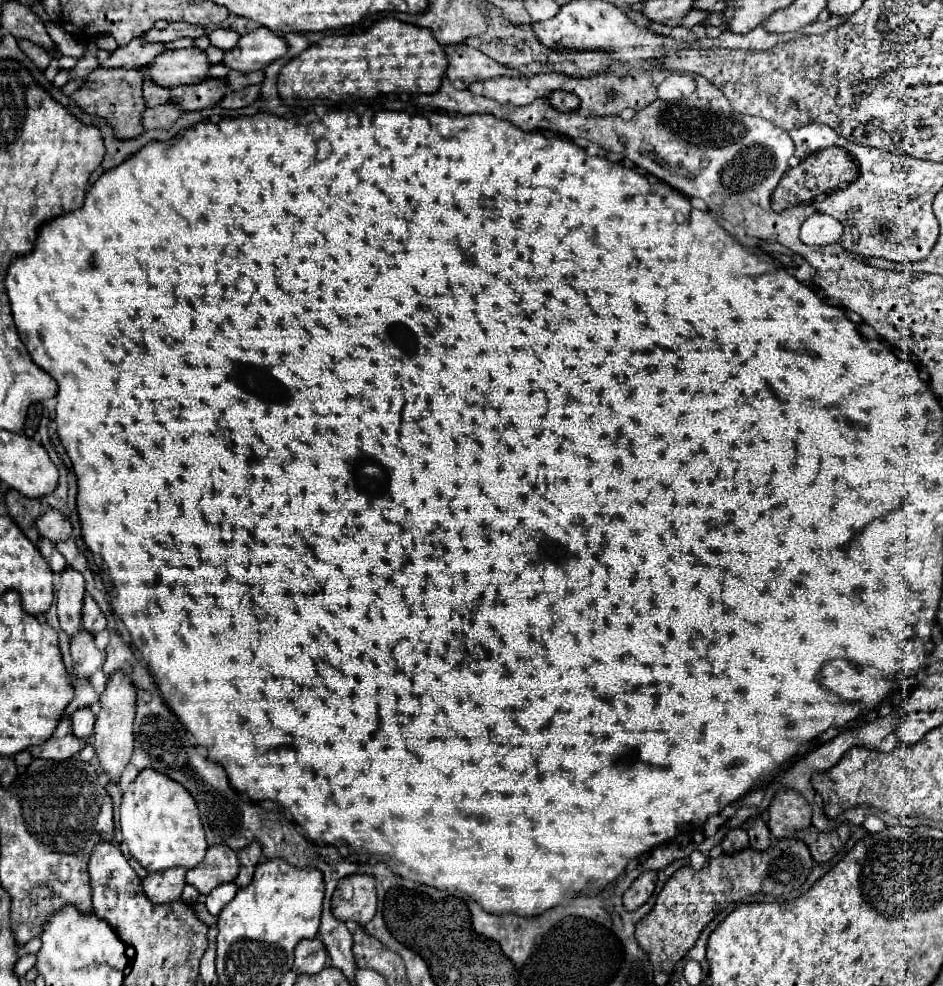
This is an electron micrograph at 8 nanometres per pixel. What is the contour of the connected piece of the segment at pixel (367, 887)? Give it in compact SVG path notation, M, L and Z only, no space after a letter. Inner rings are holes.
M368 874L346 876L338 882L332 896L332 912L338 920L354 920L360 926L368 924L376 914L376 888L374 878ZM348 884L352 888L348 896Z

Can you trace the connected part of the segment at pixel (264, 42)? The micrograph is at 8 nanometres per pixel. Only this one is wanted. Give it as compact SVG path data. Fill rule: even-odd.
M258 28L250 34L244 34L238 44L224 54L222 64L242 74L248 74L254 70L264 70L264 66L280 58L286 48L288 46L284 44L282 36L270 32L268 28Z

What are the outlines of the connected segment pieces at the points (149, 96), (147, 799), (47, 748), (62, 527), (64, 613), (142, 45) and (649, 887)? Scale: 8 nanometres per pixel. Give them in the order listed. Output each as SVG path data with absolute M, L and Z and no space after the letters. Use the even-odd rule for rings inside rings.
M148 78L144 80L144 102L146 102L146 108L154 108L154 106L160 106L160 104L166 104L168 102L168 94L170 94L168 88L154 86Z
M142 770L126 788L120 806L120 826L132 858L136 858L146 872L160 872L174 866L190 870L204 860L208 850L194 798L184 786L164 774L156 774L156 770Z
M62 716L52 738L40 746L32 746L30 754L34 758L44 758L44 760L68 760L76 756L84 746L86 740L76 738L72 732L72 720L68 716Z
M48 510L46 514L42 514L40 520L36 522L36 528L40 536L48 538L54 544L68 540L72 536L72 524L68 516L64 516L60 510Z
M70 566L64 570L64 574L58 576L58 588L56 588L56 606L58 606L58 620L60 628L74 636L80 630L80 616L82 616L82 600L84 600L84 576Z
M134 38L130 44L120 46L110 54L110 58L102 64L104 68L142 68L156 54L164 52L164 44L150 44L142 38Z
M644 872L630 888L628 892L624 894L624 906L628 910L638 910L642 904L648 902L648 898L652 896L654 892L654 886L656 886L656 880L658 880L658 874L656 872Z

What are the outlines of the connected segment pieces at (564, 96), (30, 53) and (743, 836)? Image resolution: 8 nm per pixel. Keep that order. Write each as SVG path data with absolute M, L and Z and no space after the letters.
M556 90L556 92L552 92L550 104L552 104L558 112L572 112L572 110L576 110L576 108L580 106L580 98L576 98L576 96L570 94L570 92Z
M18 42L18 46L20 46L20 50L36 64L36 68L38 70L46 70L48 68L48 64L50 64L50 58L52 58L52 54L50 52L44 52L44 50L38 50L38 46L32 46L30 42Z
M740 828L732 830L722 842L724 854L736 854L736 852L746 850L746 848L748 848L748 834L744 830L740 830Z

